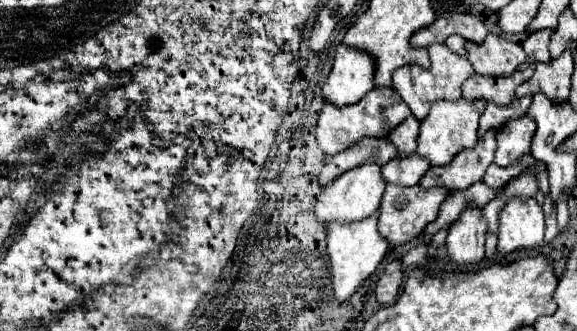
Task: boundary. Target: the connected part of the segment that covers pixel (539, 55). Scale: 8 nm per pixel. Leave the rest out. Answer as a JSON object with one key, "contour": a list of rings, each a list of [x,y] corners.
{"contour":[[[547,28],[547,30],[541,30],[541,32],[533,32],[533,34],[529,34],[525,38],[523,50],[529,56],[529,62],[539,64],[539,62],[551,60],[549,58],[549,40],[551,40],[551,34],[553,34],[553,30]]]}

